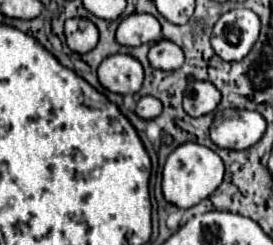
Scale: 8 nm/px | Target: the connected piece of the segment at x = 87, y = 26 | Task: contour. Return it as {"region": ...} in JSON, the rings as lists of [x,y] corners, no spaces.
{"region":[[[66,19],[64,33],[74,53],[88,53],[98,43],[98,27],[90,19]]]}

